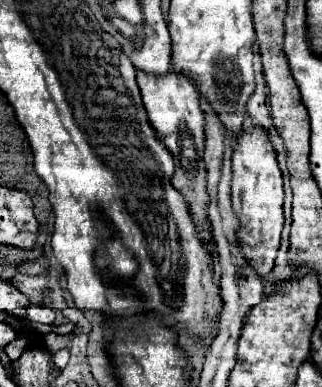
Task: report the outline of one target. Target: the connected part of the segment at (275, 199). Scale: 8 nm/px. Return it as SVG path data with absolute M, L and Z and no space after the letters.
M258 124L242 128L242 134L234 144L232 204L240 218L238 242L242 244L242 254L250 260L250 264L260 276L266 276L274 268L276 252L280 248L280 232L284 224L282 216L284 190L282 190L282 172L278 168L276 150L268 138L268 132Z

